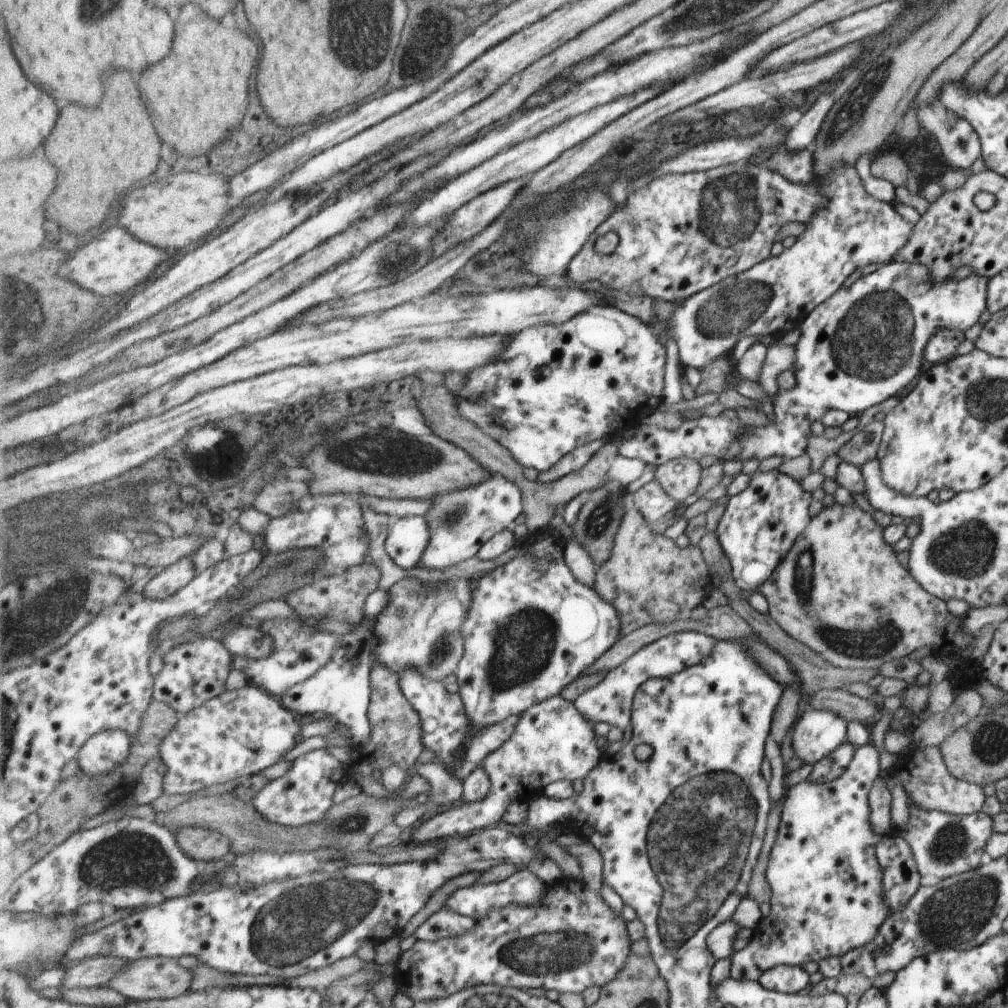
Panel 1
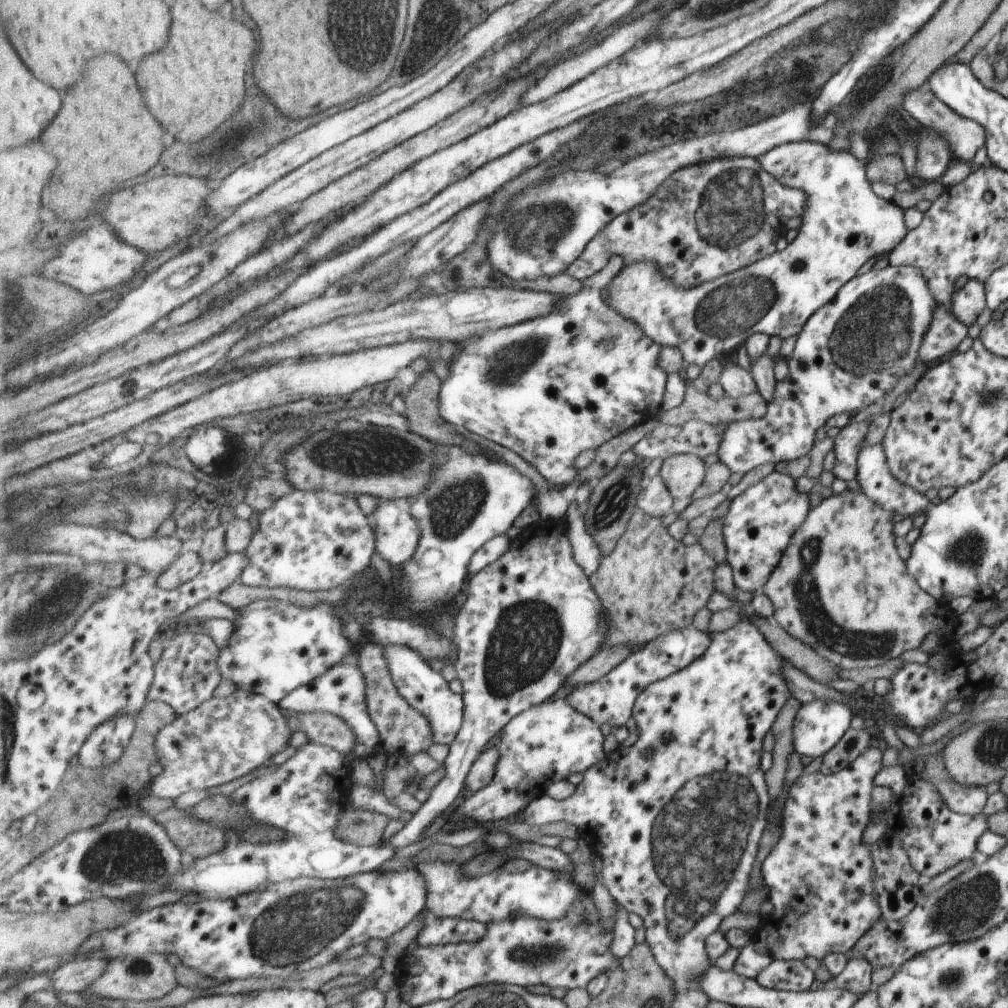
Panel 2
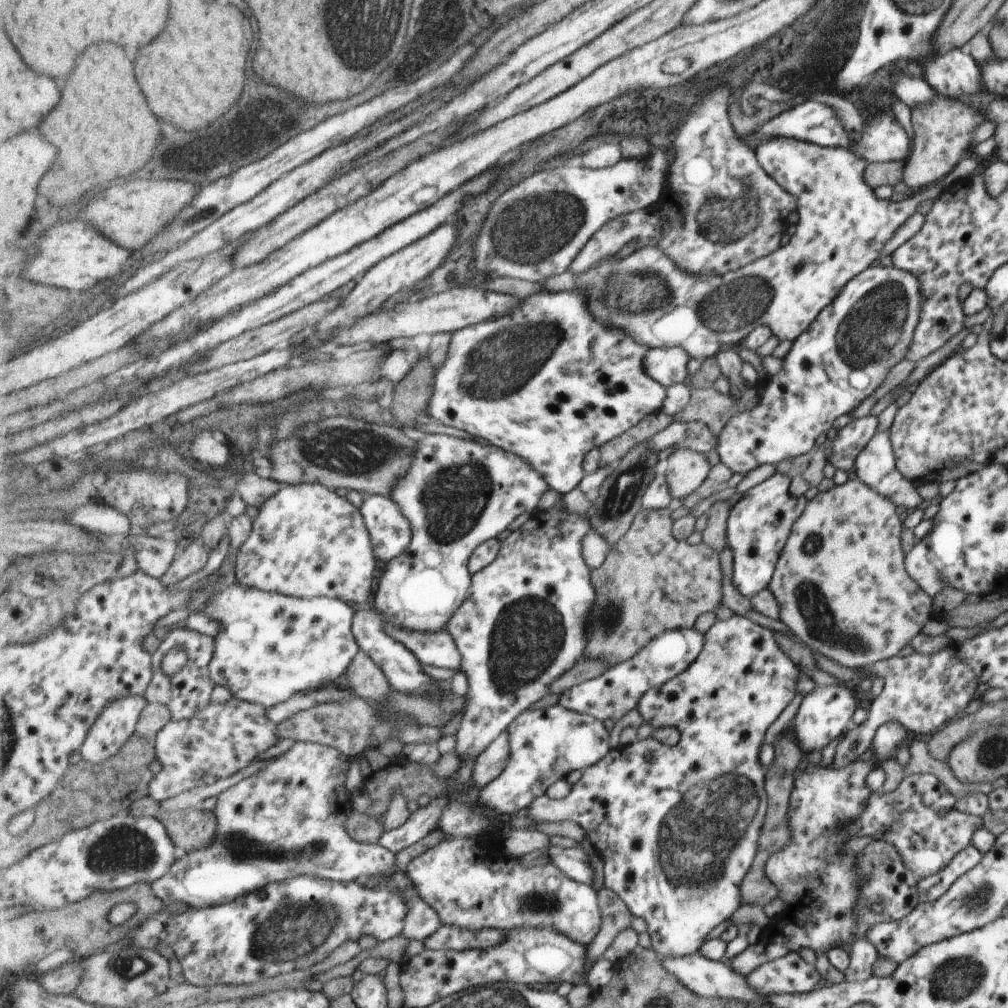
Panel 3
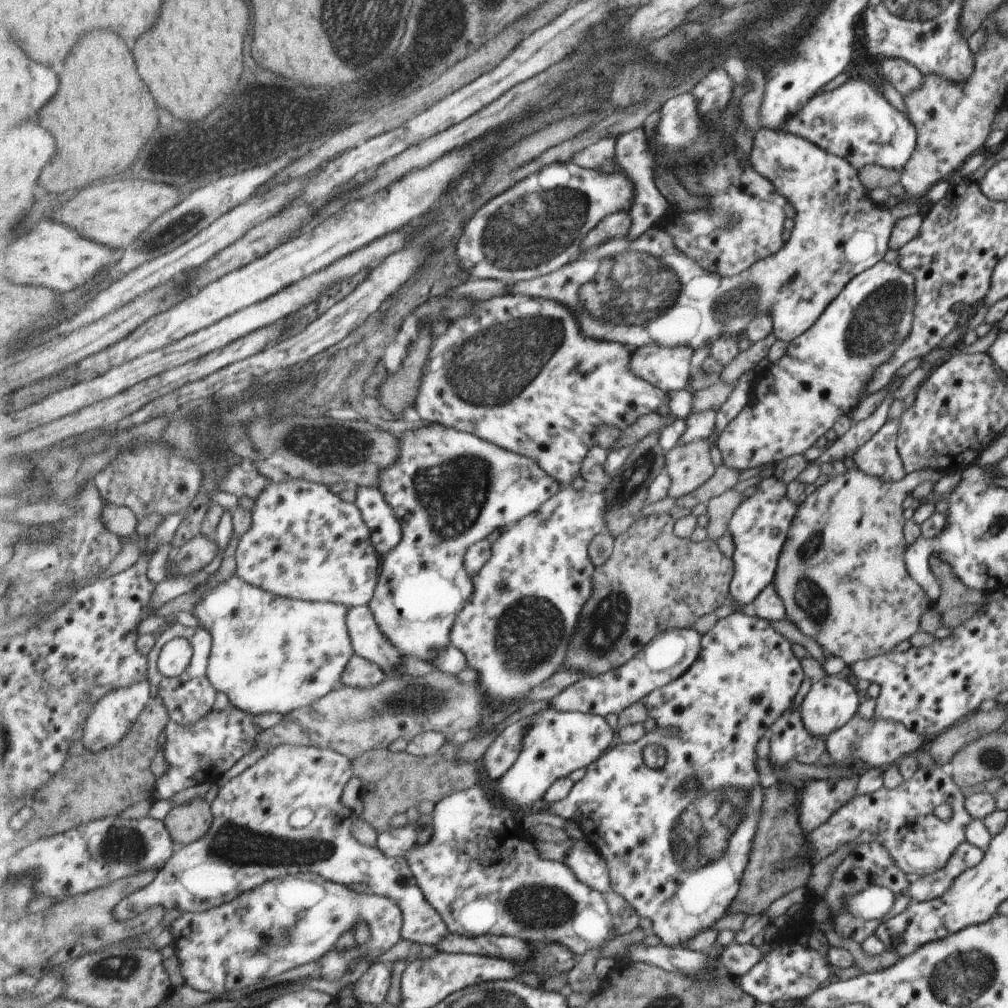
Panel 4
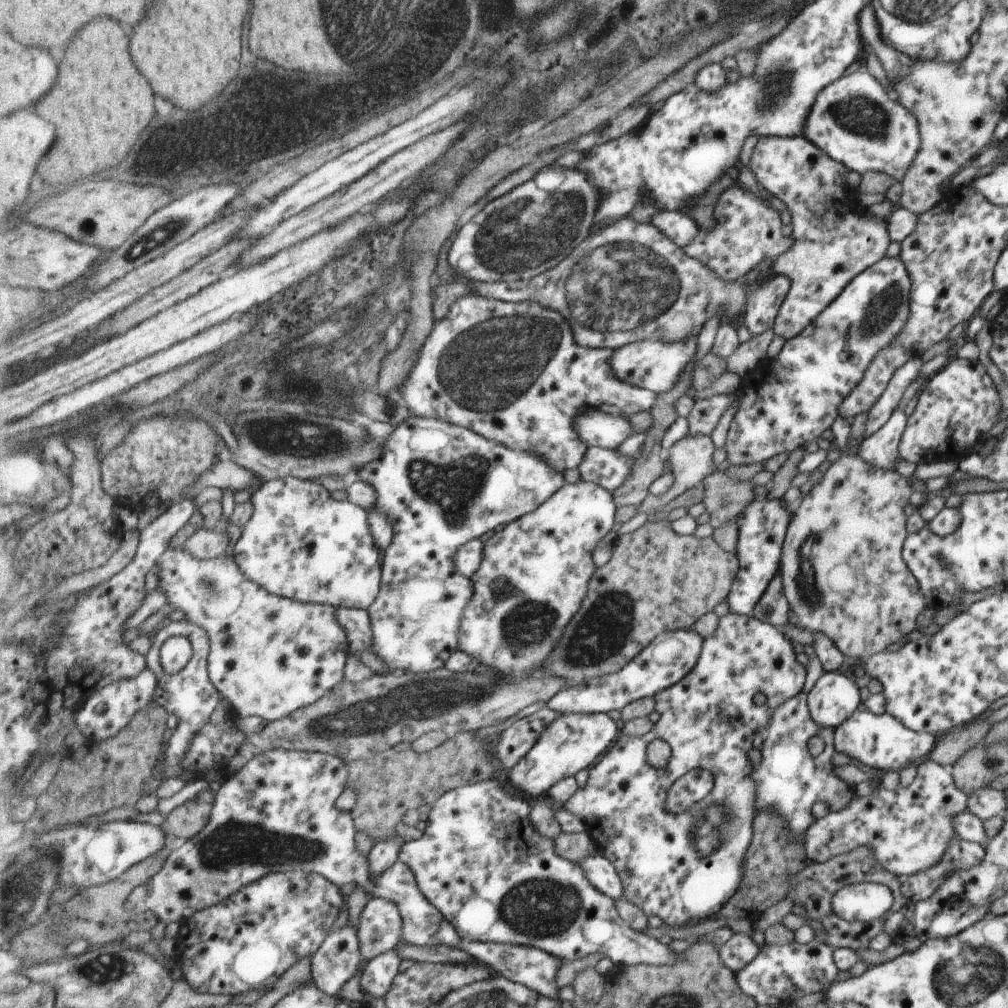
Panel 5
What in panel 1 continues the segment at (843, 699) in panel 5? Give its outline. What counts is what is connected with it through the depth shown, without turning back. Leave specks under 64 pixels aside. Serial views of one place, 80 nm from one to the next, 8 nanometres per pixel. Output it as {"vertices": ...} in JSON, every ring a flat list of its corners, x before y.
{"vertices":[[807,704,792,728,795,756,803,765,815,765,846,740,846,724,837,714,813,710]]}

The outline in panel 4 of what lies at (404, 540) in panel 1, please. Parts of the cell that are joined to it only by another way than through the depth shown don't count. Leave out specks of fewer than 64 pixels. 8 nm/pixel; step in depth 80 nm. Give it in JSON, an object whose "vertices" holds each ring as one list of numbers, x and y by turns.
{"vertices":[[357,487,355,503,372,530,372,541,377,552,385,558,403,540,404,532,393,507,384,498,379,489]]}

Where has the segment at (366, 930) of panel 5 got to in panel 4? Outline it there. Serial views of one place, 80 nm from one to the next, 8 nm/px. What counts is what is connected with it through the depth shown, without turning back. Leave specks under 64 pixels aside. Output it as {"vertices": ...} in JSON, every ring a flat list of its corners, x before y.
{"vertices":[[315,873,273,879,209,912,188,912,169,927,185,982,211,994,245,990,291,968,317,962,334,949,343,932,364,920,369,928,367,959,379,958,402,938,404,911,396,900,355,892]]}

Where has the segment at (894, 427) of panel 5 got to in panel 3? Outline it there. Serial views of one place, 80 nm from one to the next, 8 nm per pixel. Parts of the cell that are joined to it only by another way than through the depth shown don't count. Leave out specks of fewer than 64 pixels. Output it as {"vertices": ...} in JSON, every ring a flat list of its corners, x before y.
{"vertices":[[888,432,877,433,869,439,869,442,861,449,854,460,854,472,865,486,874,489,878,495,893,502,894,506,901,506,907,511,915,510,925,503,916,491,913,482,904,479,894,465,892,448,888,439]]}

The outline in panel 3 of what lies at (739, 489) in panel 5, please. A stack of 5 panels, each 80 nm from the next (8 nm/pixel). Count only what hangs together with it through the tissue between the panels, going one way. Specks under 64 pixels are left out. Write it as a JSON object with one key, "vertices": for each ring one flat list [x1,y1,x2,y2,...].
{"vertices":[[727,500,712,504,707,512,709,518,701,532,701,543,720,553,726,547,726,520,731,507]]}

